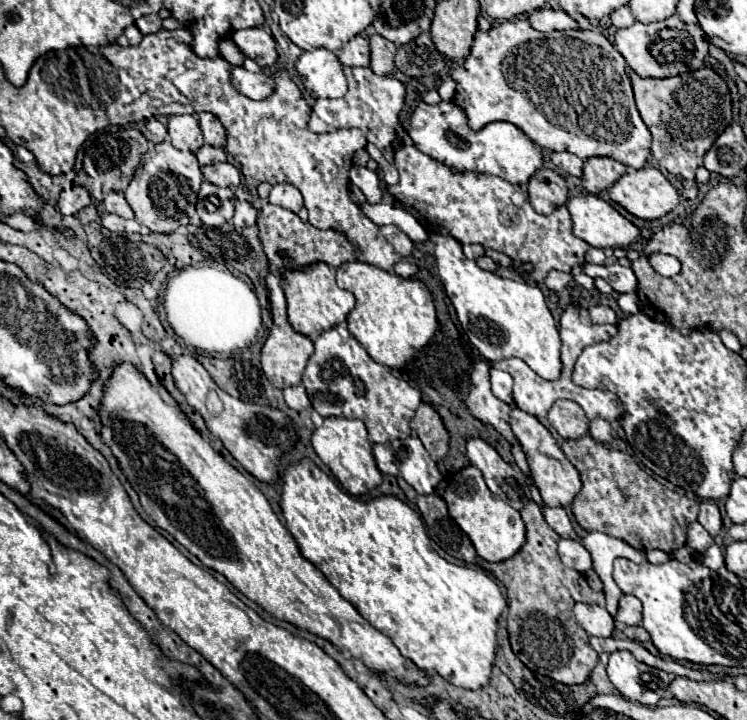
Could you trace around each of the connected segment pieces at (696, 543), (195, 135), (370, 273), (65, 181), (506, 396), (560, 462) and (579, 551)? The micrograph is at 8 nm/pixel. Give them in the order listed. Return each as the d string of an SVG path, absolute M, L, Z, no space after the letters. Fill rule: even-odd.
M692 522L690 524L690 528L688 528L688 540L686 540L686 544L690 548L694 548L696 552L704 552L712 542L714 542L712 536L702 528L700 522Z
M194 114L186 116L170 116L168 120L168 136L174 148L182 152L198 152L204 144L204 136Z
M360 260L342 264L336 270L336 282L356 296L356 306L348 314L348 330L374 362L388 368L400 368L434 336L438 328L434 298L424 282L400 278L394 272L386 272Z
M72 170L62 176L62 191L58 198L59 212L70 214L70 216L74 216L76 212L92 204L88 190L85 187L74 185L76 174L77 172Z
M492 368L490 370L490 380L492 380L492 392L496 398L500 398L502 402L512 404L512 376L504 370Z
M512 408L510 412L510 426L514 436L518 438L518 442L522 444L526 458L528 458L528 466L532 472L532 480L534 486L540 490L540 496L544 500L546 506L550 508L568 508L574 500L574 496L580 492L582 482L578 478L578 470L570 464L570 460L564 456L564 452L560 450L560 446L556 444L554 436L550 434L550 430L546 426L542 426L538 422L538 418L522 412L520 408Z
M560 538L558 542L558 554L562 562L568 568L574 568L578 572L588 572L592 568L592 558L588 550L580 544L580 540L570 540L570 538Z

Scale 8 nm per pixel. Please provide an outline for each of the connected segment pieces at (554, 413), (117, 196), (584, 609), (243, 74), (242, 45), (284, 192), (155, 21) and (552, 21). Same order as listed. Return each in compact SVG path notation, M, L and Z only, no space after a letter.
M558 400L548 412L548 422L566 440L582 438L588 432L588 418L582 408L572 400Z
M108 192L108 194L104 196L102 204L104 204L104 210L106 210L106 212L118 214L118 216L122 216L122 218L134 218L132 208L128 206L126 198L124 198L120 192Z
M578 602L574 606L574 618L576 622L590 634L590 636L598 636L598 638L608 638L614 632L614 618L608 614L606 608L602 606L590 606L590 604L582 604Z
M236 66L232 70L232 82L244 96L252 100L264 100L274 92L274 78L270 74L264 72L254 74L242 66Z
M246 28L232 34L236 46L262 68L272 68L278 62L276 40L264 28Z
M276 184L272 190L270 190L270 196L268 200L272 204L278 204L282 208L288 208L292 212L298 212L302 208L302 194L298 192L296 186L292 184Z
M148 14L148 16L142 16L140 20L136 20L136 26L142 34L154 34L154 32L162 30L162 18L158 14Z
M542 8L532 12L530 24L540 30L540 32L552 32L552 30L576 30L578 24L564 12L564 10L552 10L552 8Z

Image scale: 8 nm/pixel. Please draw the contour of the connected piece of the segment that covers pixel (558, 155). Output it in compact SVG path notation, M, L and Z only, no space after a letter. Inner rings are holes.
M554 152L552 154L552 164L558 168L558 172L566 172L566 174L576 176L576 178L582 176L584 162L570 152Z

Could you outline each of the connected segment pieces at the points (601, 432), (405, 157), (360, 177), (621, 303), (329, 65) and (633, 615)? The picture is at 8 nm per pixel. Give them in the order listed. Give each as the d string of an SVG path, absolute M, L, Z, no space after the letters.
M594 418L590 422L590 436L602 444L610 444L614 438L612 438L612 426L608 420L604 418Z
M404 146L394 156L400 182L388 186L390 194L418 216L418 222L428 232L446 232L462 244L482 244L510 256L516 264L530 262L534 268L526 272L516 268L520 278L530 282L544 282L550 270L570 272L584 264L584 254L590 248L582 238L572 234L572 220L566 206L556 208L550 216L536 214L528 202L528 194L498 176L484 176L474 172L456 174L448 166L432 160L416 146Z
M354 166L350 170L350 182L362 190L368 202L382 202L382 188L380 188L380 178L376 172Z
M620 294L618 296L618 308L622 314L638 314L638 296L636 294Z
M326 48L302 52L296 62L302 84L318 98L342 98L346 94L346 76L336 54Z
M622 596L618 604L618 612L614 616L618 622L626 626L636 626L642 622L642 604L634 596Z

